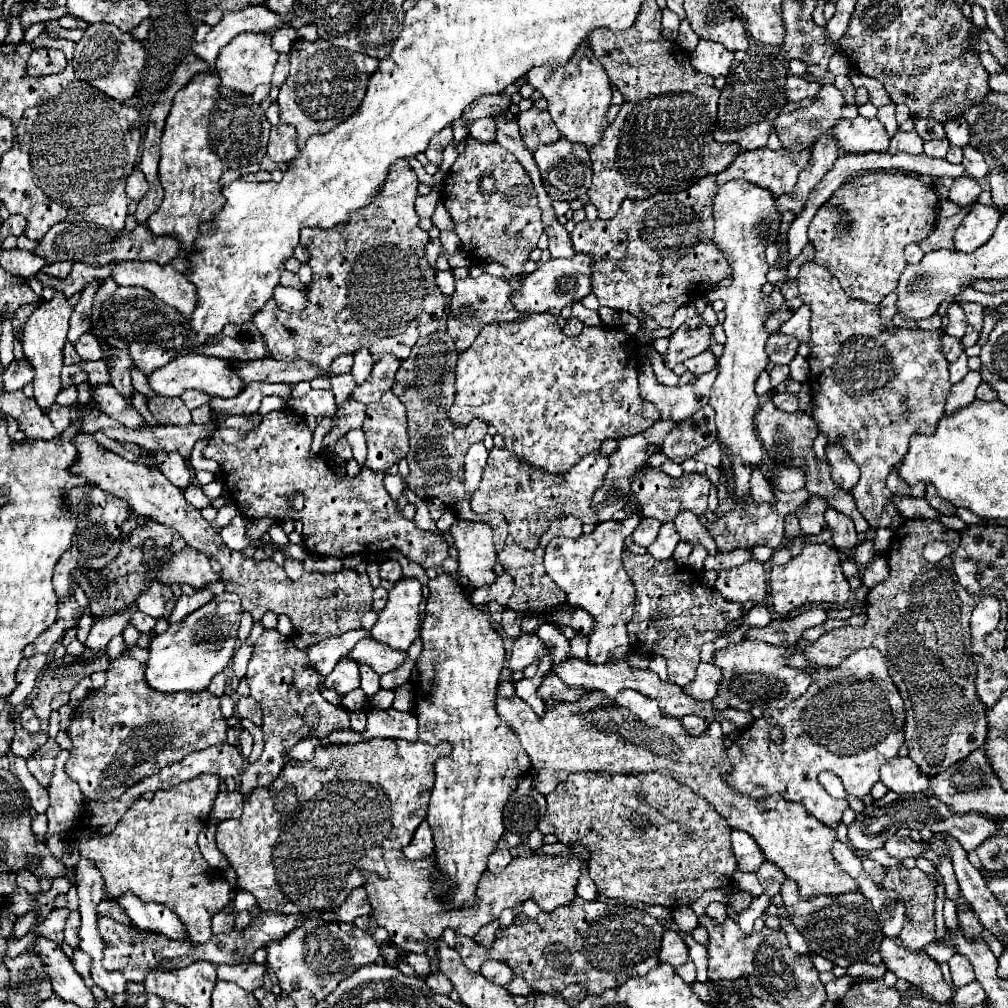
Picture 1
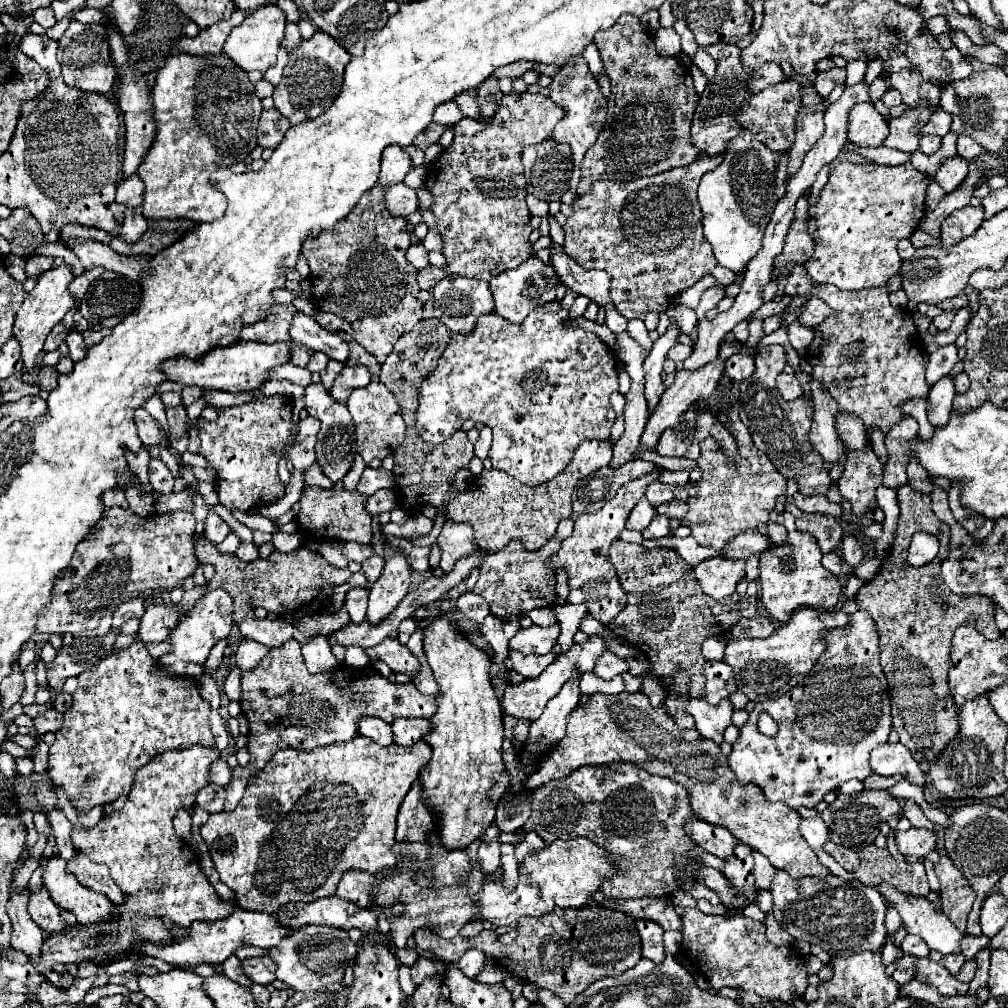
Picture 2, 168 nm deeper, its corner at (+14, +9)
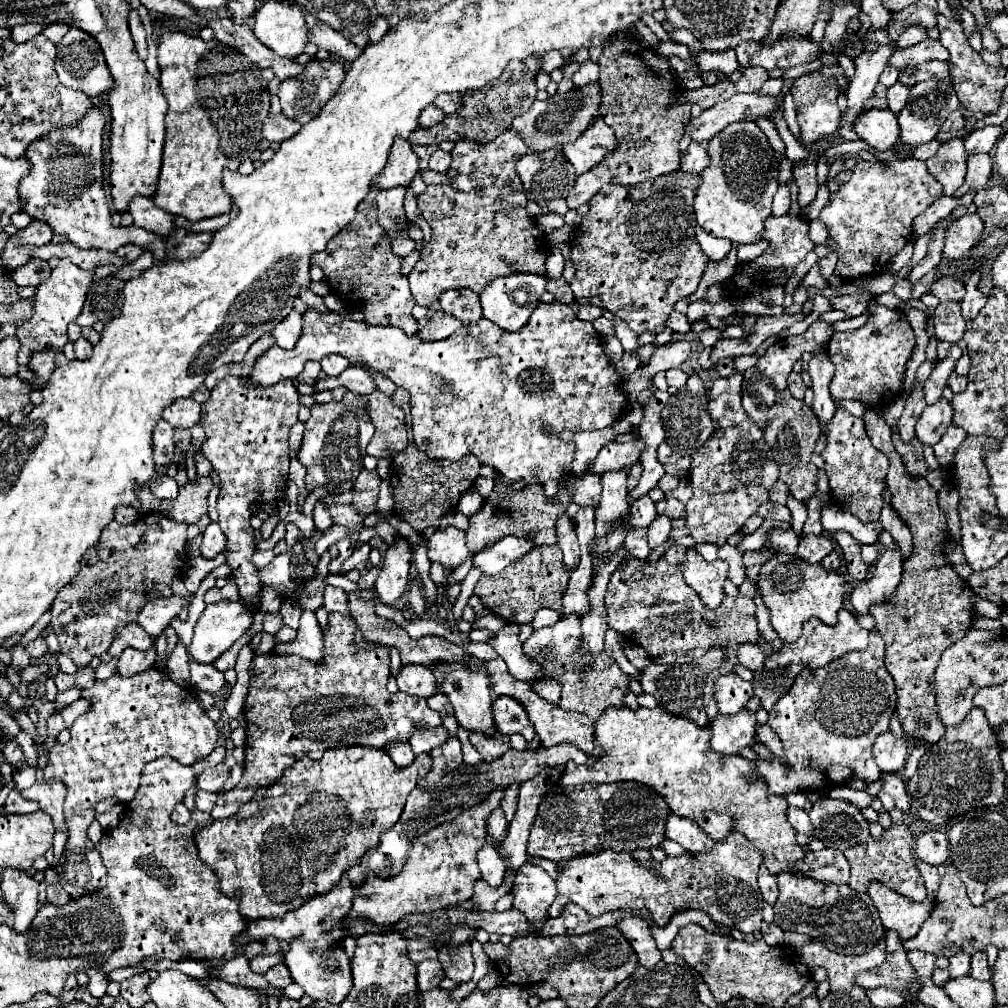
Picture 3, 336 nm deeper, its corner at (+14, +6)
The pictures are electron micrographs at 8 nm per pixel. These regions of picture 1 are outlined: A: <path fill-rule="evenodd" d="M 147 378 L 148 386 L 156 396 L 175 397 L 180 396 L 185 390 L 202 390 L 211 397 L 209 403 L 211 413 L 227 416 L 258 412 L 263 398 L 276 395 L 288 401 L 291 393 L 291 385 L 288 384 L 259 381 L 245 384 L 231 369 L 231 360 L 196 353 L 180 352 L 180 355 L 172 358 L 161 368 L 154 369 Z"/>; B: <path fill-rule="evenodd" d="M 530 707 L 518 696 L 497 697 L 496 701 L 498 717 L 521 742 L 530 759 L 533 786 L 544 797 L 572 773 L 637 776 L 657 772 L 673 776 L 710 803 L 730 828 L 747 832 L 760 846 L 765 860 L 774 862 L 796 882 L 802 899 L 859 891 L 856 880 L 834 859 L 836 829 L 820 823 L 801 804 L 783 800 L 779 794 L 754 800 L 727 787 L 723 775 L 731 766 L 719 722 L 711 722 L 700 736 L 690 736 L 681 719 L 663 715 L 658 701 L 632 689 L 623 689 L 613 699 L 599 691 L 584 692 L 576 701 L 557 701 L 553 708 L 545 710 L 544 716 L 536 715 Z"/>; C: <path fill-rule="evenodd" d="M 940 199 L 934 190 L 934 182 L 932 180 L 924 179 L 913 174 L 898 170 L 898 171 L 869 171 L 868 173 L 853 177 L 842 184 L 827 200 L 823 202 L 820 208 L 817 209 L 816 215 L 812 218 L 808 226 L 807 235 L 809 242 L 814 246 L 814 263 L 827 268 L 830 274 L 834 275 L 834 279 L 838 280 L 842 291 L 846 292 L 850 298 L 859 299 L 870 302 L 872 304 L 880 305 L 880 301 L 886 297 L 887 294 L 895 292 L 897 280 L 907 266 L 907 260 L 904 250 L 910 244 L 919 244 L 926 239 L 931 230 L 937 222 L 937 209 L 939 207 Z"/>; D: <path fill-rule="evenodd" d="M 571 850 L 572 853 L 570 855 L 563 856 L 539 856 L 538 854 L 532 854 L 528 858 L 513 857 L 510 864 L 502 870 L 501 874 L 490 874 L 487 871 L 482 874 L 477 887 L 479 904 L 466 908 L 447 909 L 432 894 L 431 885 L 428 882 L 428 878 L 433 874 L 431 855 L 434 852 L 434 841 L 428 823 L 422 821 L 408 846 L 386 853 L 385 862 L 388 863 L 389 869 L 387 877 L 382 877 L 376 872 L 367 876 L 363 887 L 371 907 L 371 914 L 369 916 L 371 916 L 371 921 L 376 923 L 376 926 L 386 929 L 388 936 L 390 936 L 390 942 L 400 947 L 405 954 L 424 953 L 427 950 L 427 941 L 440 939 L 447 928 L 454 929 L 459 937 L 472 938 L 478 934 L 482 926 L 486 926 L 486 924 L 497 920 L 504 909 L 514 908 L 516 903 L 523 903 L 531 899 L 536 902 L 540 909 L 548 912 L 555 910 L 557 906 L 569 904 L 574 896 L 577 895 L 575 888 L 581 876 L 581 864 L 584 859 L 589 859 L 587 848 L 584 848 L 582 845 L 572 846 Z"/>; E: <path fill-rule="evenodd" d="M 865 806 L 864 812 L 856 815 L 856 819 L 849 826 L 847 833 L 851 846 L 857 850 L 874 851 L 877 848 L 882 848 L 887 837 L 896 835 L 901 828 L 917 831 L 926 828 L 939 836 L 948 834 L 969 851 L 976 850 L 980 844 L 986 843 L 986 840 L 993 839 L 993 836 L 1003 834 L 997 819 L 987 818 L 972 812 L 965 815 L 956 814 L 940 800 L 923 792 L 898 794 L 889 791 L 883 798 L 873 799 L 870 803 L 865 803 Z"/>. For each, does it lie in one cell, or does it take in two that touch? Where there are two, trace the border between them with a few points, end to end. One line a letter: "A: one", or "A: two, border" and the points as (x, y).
A: two, border (245, 384), (239, 392), (231, 397), (211, 397)
B: one
C: one
D: two, border (401, 849), (412, 860), (417, 860), (427, 855), (430, 856)
E: one

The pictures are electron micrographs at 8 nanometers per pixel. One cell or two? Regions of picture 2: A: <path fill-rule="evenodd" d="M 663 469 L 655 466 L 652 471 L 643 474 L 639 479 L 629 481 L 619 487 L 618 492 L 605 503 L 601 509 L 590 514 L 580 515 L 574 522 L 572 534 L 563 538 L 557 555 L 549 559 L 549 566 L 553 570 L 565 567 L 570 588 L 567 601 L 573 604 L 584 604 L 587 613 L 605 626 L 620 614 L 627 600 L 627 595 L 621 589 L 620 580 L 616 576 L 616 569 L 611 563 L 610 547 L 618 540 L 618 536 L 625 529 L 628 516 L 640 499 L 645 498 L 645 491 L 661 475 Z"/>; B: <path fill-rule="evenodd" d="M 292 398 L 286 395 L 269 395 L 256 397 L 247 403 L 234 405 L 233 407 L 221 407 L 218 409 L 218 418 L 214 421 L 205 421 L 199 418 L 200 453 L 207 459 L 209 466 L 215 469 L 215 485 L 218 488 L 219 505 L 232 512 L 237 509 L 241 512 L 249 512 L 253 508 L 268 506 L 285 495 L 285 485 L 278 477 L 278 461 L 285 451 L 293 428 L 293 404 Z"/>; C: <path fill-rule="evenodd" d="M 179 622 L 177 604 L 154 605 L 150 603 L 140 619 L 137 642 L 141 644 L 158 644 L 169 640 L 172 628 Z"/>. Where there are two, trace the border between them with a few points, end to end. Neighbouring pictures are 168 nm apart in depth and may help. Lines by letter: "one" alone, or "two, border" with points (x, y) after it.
A: one
B: one
C: one

